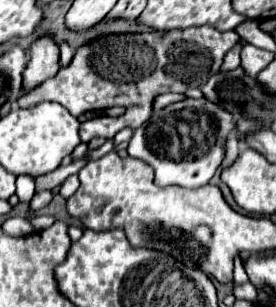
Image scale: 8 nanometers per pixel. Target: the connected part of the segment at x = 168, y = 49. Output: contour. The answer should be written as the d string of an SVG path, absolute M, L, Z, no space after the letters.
M211 26L189 28L189 30L173 30L169 34L145 32L145 34L125 34L125 36L103 36L93 40L91 44L79 48L67 68L61 68L57 76L45 80L39 88L23 94L19 98L21 108L35 106L39 102L51 100L65 106L73 116L81 116L87 110L107 110L113 106L123 106L125 114L121 116L121 130L133 128L137 130L143 122L147 122L153 114L153 100L163 92L185 92L187 88L203 86L213 74L219 72L223 56L235 44L247 44L237 32L219 32Z

